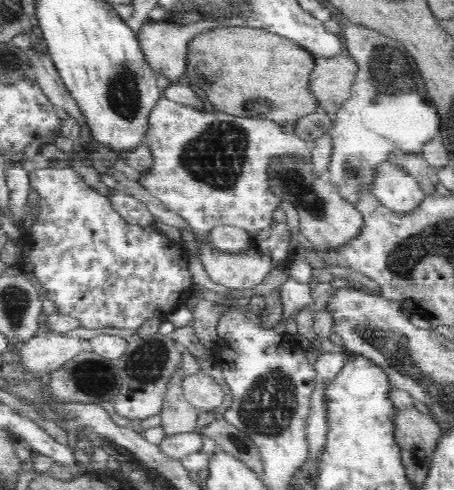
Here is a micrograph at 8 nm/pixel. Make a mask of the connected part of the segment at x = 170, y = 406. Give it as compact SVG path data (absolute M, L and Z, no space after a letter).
M179 367L179 370L173 373L167 386L164 405L160 414L161 427L164 429L165 437L193 432L197 426L196 420L198 420L199 411L184 399L182 391L184 378L186 376Z

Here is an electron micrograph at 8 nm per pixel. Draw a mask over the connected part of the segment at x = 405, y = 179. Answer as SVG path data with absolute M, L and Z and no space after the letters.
M390 161L384 162L377 170L371 193L382 206L396 214L412 212L420 206L425 196L419 182Z

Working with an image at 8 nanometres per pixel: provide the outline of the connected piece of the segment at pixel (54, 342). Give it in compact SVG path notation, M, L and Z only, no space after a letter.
M54 331L36 334L20 350L22 368L36 376L50 374L86 349L86 341L80 338Z

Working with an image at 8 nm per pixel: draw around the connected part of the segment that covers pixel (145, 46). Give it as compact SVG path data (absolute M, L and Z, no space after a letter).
M206 19L197 23L190 23L187 26L172 26L171 23L164 21L146 21L138 31L137 39L148 64L155 72L160 72L162 76L168 78L172 83L176 83L183 80L186 62L188 62L188 44L190 44L190 40L206 31L212 31L220 27L228 28L228 26L240 26L240 22L220 22L220 20L209 21Z

